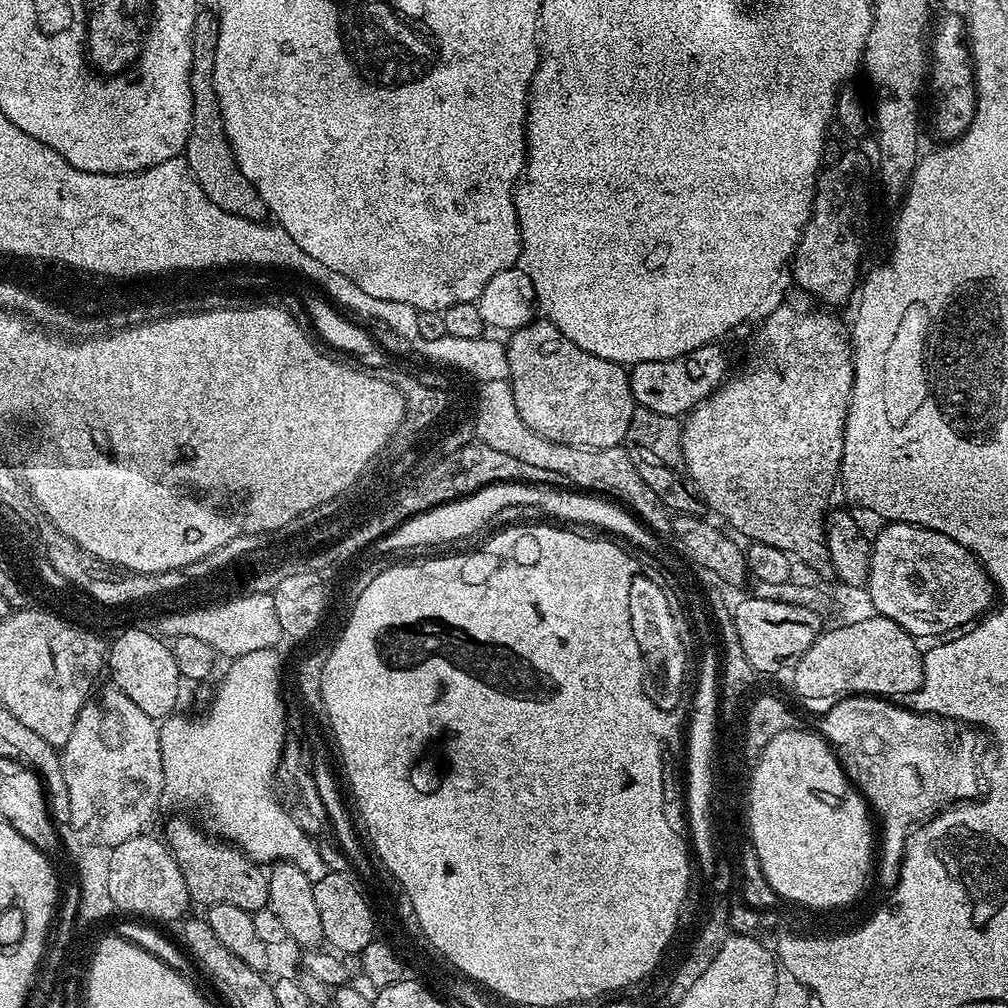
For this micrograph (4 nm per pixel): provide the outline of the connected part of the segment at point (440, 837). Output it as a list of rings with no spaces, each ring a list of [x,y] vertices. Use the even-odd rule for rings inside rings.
[[[520,528],[520,529],[518,529],[518,531],[517,531],[517,532],[514,532],[514,531],[511,531],[511,530],[500,530],[500,531],[497,531],[497,532],[496,532],[496,533],[495,533],[495,538],[496,538],[496,541],[495,541],[495,542],[493,542],[493,543],[492,543],[492,545],[491,545],[491,546],[490,546],[490,547],[488,547],[488,549],[487,549],[487,550],[485,550],[485,551],[484,551],[484,560],[470,560],[470,564],[466,564],[466,562],[452,562],[452,560],[444,560],[444,561],[442,561],[442,566],[440,566],[440,568],[396,568],[396,576],[388,576],[388,575],[386,575],[386,573],[384,573],[384,571],[383,571],[383,570],[380,570],[380,571],[377,571],[377,572],[376,572],[376,573],[375,573],[375,575],[373,575],[373,576],[372,576],[372,577],[371,577],[371,579],[369,579],[369,586],[368,586],[368,587],[367,587],[367,592],[365,592],[365,594],[364,594],[364,596],[363,596],[363,597],[362,597],[362,598],[361,598],[361,599],[360,599],[360,600],[359,600],[359,602],[356,602],[356,603],[355,603],[355,609],[354,609],[354,611],[353,611],[353,612],[349,612],[349,613],[347,613],[347,616],[346,616],[346,619],[345,619],[345,620],[348,620],[348,621],[346,621],[346,622],[345,622],[345,624],[344,624],[344,629],[342,629],[342,630],[341,630],[341,632],[340,632],[340,637],[338,637],[338,638],[337,638],[337,640],[336,640],[336,645],[334,645],[334,646],[333,646],[333,648],[332,648],[332,653],[330,653],[330,654],[329,654],[329,656],[327,656],[327,655],[325,655],[325,656],[324,656],[324,657],[323,657],[323,660],[322,660],[322,667],[323,667],[323,666],[324,666],[324,669],[322,669],[322,670],[321,670],[321,672],[320,672],[320,675],[318,675],[318,681],[319,681],[319,682],[320,682],[320,684],[321,684],[321,702],[322,702],[322,703],[324,703],[324,713],[323,713],[323,715],[324,715],[324,716],[325,716],[325,717],[326,717],[326,724],[327,724],[327,726],[328,726],[328,724],[329,724],[329,726],[330,726],[330,727],[332,727],[332,736],[333,736],[333,738],[334,738],[334,739],[336,739],[336,744],[337,744],[337,746],[338,746],[338,747],[340,747],[340,760],[341,760],[341,762],[342,762],[342,763],[344,763],[344,772],[345,772],[345,774],[346,774],[346,775],[348,775],[348,784],[349,784],[349,786],[350,786],[350,787],[352,787],[352,796],[353,796],[353,798],[354,798],[354,799],[356,799],[356,808],[357,808],[357,810],[358,810],[358,811],[360,811],[360,820],[361,820],[361,822],[362,822],[362,823],[364,823],[364,824],[365,824],[365,826],[366,826],[366,827],[368,827],[368,830],[366,830],[366,836],[367,836],[367,838],[369,838],[369,839],[370,839],[370,840],[371,840],[371,841],[377,841],[377,842],[378,842],[378,847],[379,847],[379,849],[380,849],[380,856],[383,856],[383,857],[385,857],[385,858],[386,858],[386,861],[387,861],[387,865],[389,865],[389,866],[392,866],[392,867],[393,867],[393,869],[394,869],[394,871],[395,871],[395,874],[396,874],[396,881],[395,881],[395,883],[396,883],[396,884],[397,884],[397,885],[398,885],[398,888],[399,888],[399,891],[400,891],[400,892],[401,892],[401,893],[403,893],[403,892],[405,892],[405,891],[406,891],[406,890],[411,890],[411,892],[412,892],[412,900],[413,900],[413,901],[414,901],[414,902],[415,902],[415,903],[416,903],[416,904],[417,904],[417,905],[418,905],[418,911],[419,911],[419,912],[420,912],[420,920],[428,920],[428,936],[436,936],[436,944],[444,944],[444,952],[452,952],[452,960],[460,960],[460,968],[465,968],[465,969],[466,969],[466,970],[474,970],[474,974],[477,974],[477,975],[478,975],[478,976],[481,976],[481,977],[482,977],[482,978],[483,978],[483,980],[485,980],[485,982],[487,982],[487,983],[488,983],[488,984],[495,984],[495,985],[500,985],[500,987],[501,987],[501,991],[502,991],[502,992],[509,992],[509,994],[514,994],[514,995],[515,995],[515,996],[516,996],[516,1000],[532,1000],[532,1002],[533,1002],[533,1003],[535,1003],[535,1004],[552,1004],[552,1000],[560,1000],[560,999],[569,999],[569,998],[570,998],[570,997],[571,997],[571,996],[588,996],[588,992],[600,992],[600,991],[601,991],[601,990],[602,990],[602,989],[604,989],[604,988],[616,988],[616,984],[628,984],[628,980],[636,980],[636,976],[644,976],[644,972],[648,972],[648,968],[652,968],[652,960],[656,960],[656,956],[660,956],[660,948],[664,948],[664,943],[665,943],[665,942],[666,942],[666,941],[668,941],[668,932],[672,932],[672,920],[676,920],[676,908],[680,908],[680,896],[684,896],[684,876],[688,876],[688,868],[684,868],[684,847],[682,847],[682,838],[678,838],[678,836],[672,836],[672,835],[671,835],[671,833],[670,833],[670,832],[668,832],[668,827],[667,827],[667,825],[666,825],[666,824],[665,824],[665,822],[664,822],[664,814],[663,814],[663,810],[664,810],[664,796],[663,796],[663,794],[661,794],[661,793],[660,793],[660,759],[661,759],[661,758],[662,758],[662,757],[664,757],[664,751],[665,751],[665,749],[667,749],[667,748],[668,748],[668,747],[669,747],[669,746],[672,746],[672,745],[675,745],[675,744],[676,744],[676,743],[674,743],[674,742],[675,742],[675,740],[676,740],[676,734],[677,734],[677,733],[678,733],[678,735],[679,735],[679,734],[680,734],[680,733],[681,733],[681,730],[682,730],[682,716],[681,716],[681,720],[680,720],[680,712],[679,712],[679,708],[680,708],[680,695],[682,695],[682,694],[683,694],[683,692],[684,692],[684,650],[686,650],[686,648],[685,648],[685,645],[684,645],[684,644],[680,644],[680,643],[678,643],[678,641],[676,641],[676,622],[675,622],[675,623],[671,623],[671,622],[670,622],[670,618],[669,618],[669,616],[668,616],[668,608],[667,608],[667,607],[666,607],[666,606],[665,606],[665,604],[664,604],[664,603],[663,603],[663,602],[662,602],[662,597],[661,597],[661,596],[660,596],[660,591],[658,591],[658,590],[654,590],[654,586],[653,586],[653,585],[652,585],[652,584],[651,584],[651,582],[646,582],[646,581],[644,581],[644,577],[645,577],[645,575],[643,575],[643,576],[640,576],[640,575],[639,575],[639,574],[638,574],[638,563],[636,563],[636,562],[634,562],[634,560],[631,560],[631,558],[630,558],[630,557],[628,557],[628,556],[624,556],[624,552],[623,552],[623,550],[622,550],[622,549],[620,549],[620,548],[619,548],[619,546],[620,546],[620,547],[621,547],[621,545],[620,545],[620,544],[619,544],[619,543],[616,543],[616,542],[613,542],[613,541],[612,541],[612,540],[611,540],[611,539],[608,539],[608,538],[606,538],[606,539],[604,539],[604,541],[602,541],[602,542],[601,542],[601,543],[600,543],[600,544],[592,544],[592,540],[588,540],[588,539],[587,539],[587,538],[582,538],[582,537],[581,537],[581,536],[564,536],[564,535],[563,535],[563,534],[561,534],[561,533],[560,533],[560,531],[558,531],[558,530],[554,530],[554,528]]]

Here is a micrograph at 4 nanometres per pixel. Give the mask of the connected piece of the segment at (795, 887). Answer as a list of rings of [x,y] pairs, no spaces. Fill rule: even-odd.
[[[799,728],[790,729],[788,732],[778,734],[778,738],[770,738],[768,745],[760,749],[760,756],[746,785],[748,831],[751,833],[756,857],[760,860],[762,874],[781,901],[791,902],[793,905],[803,906],[809,910],[840,908],[843,904],[850,903],[863,890],[864,883],[870,880],[870,873],[874,868],[874,820],[864,797],[852,787],[852,781],[848,779],[843,764],[837,760],[836,753],[832,751],[828,741],[815,731],[812,731],[813,733],[806,731]]]

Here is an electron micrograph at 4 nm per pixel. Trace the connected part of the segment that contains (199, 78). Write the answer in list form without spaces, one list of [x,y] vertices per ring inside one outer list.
[[[197,11],[192,31],[192,69],[190,70],[190,94],[192,95],[192,121],[190,134],[182,153],[188,162],[192,177],[202,186],[206,198],[223,212],[241,216],[247,220],[263,221],[269,215],[258,190],[238,170],[238,162],[230,150],[226,138],[226,126],[222,122],[222,106],[218,106],[218,90],[214,90],[214,53],[218,50],[219,15],[215,11]]]

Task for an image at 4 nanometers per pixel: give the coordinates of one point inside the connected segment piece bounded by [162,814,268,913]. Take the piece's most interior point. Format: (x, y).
(217, 872)

